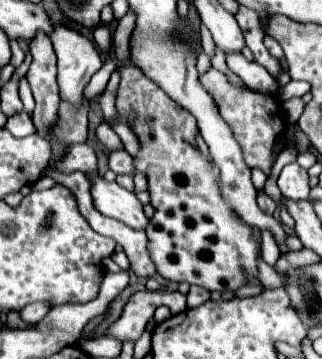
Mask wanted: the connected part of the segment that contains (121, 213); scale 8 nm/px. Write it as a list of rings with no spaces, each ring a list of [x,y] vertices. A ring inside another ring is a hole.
[[[97,175],[93,179],[91,195],[95,209],[105,217],[113,217],[129,225],[131,229],[147,229],[149,217],[143,213],[143,205],[135,197],[135,193],[119,187],[117,183],[109,183]]]

